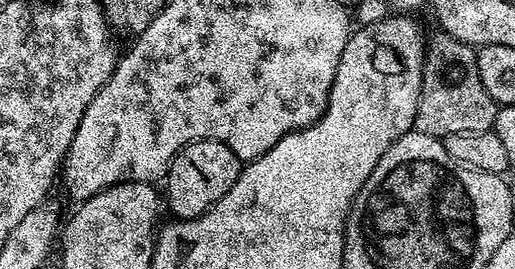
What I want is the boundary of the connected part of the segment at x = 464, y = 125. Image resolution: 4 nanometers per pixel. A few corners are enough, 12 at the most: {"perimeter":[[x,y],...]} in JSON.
{"perimeter":[[431,34],[415,132],[495,126],[476,49]]}

